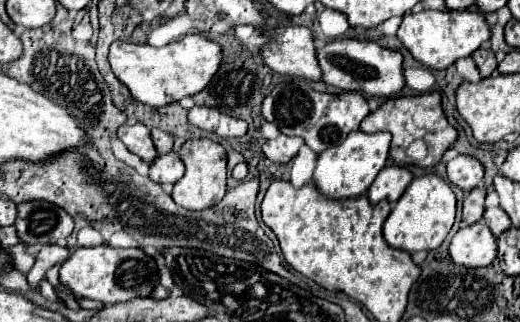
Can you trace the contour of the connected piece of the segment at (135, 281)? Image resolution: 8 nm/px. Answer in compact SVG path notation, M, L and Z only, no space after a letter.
M108 245L80 247L60 267L60 283L78 297L88 297L104 305L148 297L158 285L158 271L152 257L142 249L114 249Z

